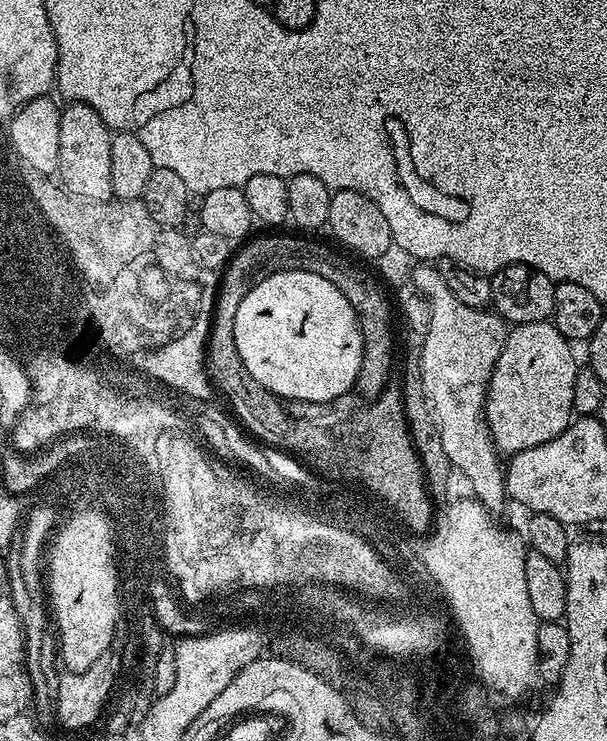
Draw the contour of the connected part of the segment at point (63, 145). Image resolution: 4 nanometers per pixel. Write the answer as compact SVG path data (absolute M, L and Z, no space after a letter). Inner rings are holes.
M73 101L61 111L59 146L62 175L71 195L96 201L106 201L113 197L113 183L110 182L112 137L111 129L92 107Z

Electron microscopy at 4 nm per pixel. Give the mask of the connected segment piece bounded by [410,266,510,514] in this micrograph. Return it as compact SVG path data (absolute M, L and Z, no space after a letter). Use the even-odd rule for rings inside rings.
M413 267L410 284L427 300L430 310L428 331L422 336L424 348L419 349L420 369L424 399L430 405L446 458L450 458L457 473L461 472L468 479L471 495L489 512L499 514L506 501L504 472L502 464L496 461L498 453L484 417L484 399L488 397L488 383L498 354L502 354L502 346L506 346L509 325L495 311L471 308L466 302L458 302L446 286L439 267Z

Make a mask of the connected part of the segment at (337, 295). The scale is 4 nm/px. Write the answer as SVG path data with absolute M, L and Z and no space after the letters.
M304 268L271 273L265 276L263 280L259 280L248 291L246 298L242 298L242 302L238 306L238 314L234 314L234 342L238 348L238 354L242 354L242 363L246 366L246 370L250 370L250 374L256 379L257 385L263 391L272 392L276 397L283 398L288 402L304 401L311 406L324 406L329 402L336 402L343 397L347 397L353 391L359 368L364 363L364 347L362 346L360 323L356 321L356 311L350 306L346 294L342 294L342 290L338 285L331 284L326 278L320 277L316 273L308 272Z

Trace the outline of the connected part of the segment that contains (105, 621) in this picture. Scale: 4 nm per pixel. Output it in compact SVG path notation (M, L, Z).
M73 511L70 516L68 521L65 522L64 520L59 525L58 531L50 540L52 553L49 551L46 556L46 596L50 601L50 616L54 621L54 628L56 624L57 630L60 631L60 660L64 663L63 667L70 672L85 672L90 670L90 666L94 666L94 662L98 662L102 653L105 652L108 636L112 636L112 620L116 620L116 600L112 600L112 556L104 549L104 545L106 545L106 525L104 525L104 520L100 520L100 516L78 513L76 511Z

